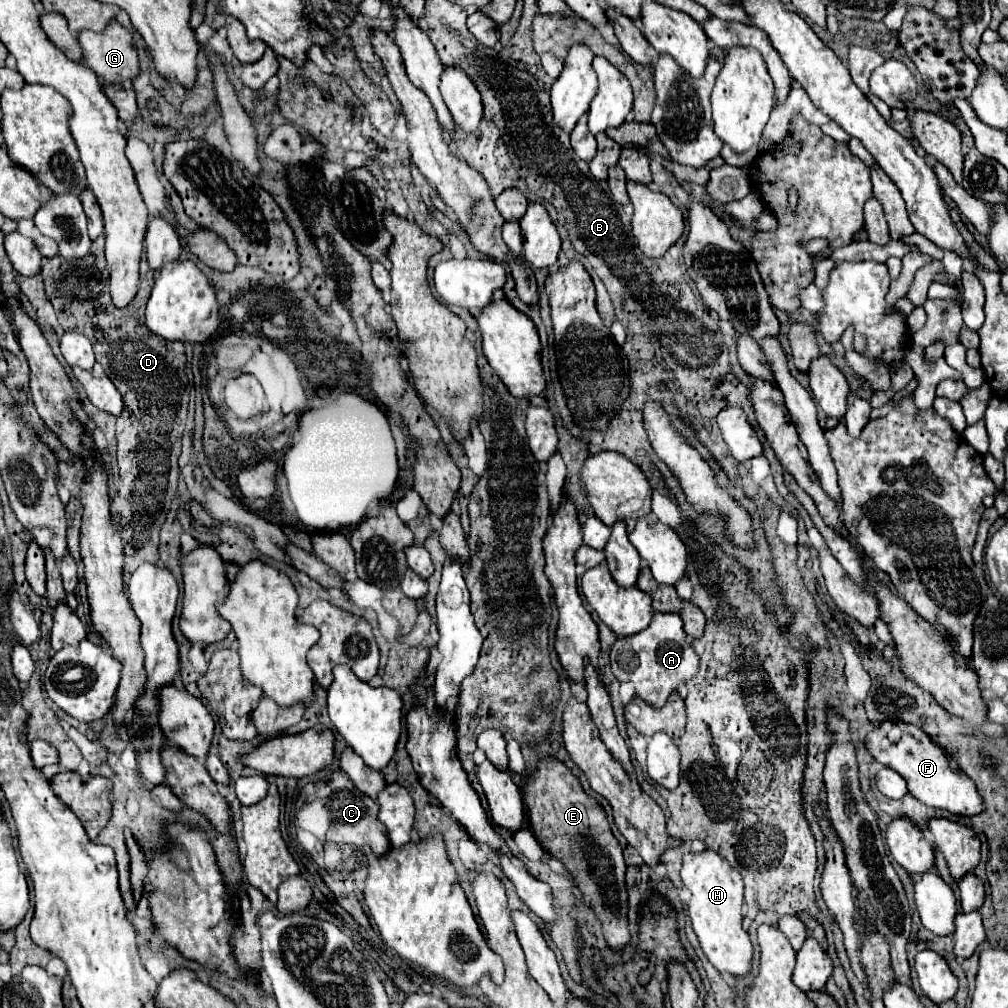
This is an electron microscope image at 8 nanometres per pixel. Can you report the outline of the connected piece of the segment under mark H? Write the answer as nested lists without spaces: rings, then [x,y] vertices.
[[[703,849],[701,853],[687,851],[683,853],[681,881],[691,891],[691,899],[687,903],[687,915],[691,919],[693,931],[699,937],[701,949],[719,971],[729,971],[731,975],[745,975],[751,967],[753,947],[749,935],[741,927],[741,905],[743,905],[743,879],[729,865],[725,857],[721,857],[713,849]]]

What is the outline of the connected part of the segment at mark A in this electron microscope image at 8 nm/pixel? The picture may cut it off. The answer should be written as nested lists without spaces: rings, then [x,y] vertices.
[[[655,613],[647,629],[621,637],[611,649],[611,669],[619,681],[631,681],[635,691],[647,703],[661,707],[665,699],[679,687],[679,683],[689,681],[699,667],[699,657],[687,641],[683,631],[683,621],[673,613]]]

